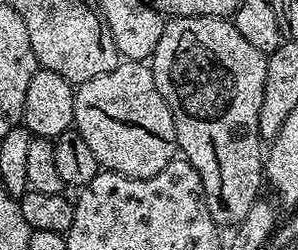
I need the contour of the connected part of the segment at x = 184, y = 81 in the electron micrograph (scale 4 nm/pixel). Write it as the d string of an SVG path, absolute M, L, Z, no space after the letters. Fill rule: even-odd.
M190 16L189 18L173 17L171 20L165 21L164 31L162 32L162 40L158 40L158 48L154 48L150 59L150 69L154 76L154 84L158 88L158 92L162 92L162 100L166 100L166 104L172 113L174 120L174 128L176 129L176 144L179 153L182 155L183 161L189 162L198 172L198 176L202 180L202 188L206 196L206 208L210 208L210 216L215 220L217 227L235 228L239 226L242 220L246 220L246 212L250 212L250 208L254 208L254 204L261 197L260 185L264 186L265 179L265 155L266 150L262 145L260 136L260 125L258 124L258 116L262 112L262 92L266 88L266 68L268 67L268 59L258 48L254 48L254 44L249 44L242 37L242 32L238 32L235 21L229 20L227 17L211 18L210 16Z

